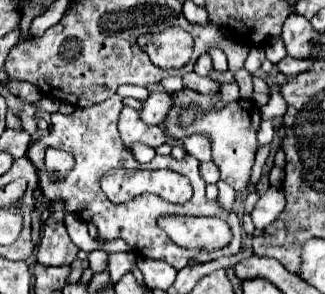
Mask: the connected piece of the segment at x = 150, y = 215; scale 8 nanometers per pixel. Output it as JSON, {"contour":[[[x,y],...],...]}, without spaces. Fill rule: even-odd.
{"contour":[[[114,94],[112,98],[108,98],[106,102],[102,104],[96,104],[96,106],[90,106],[90,108],[76,108],[74,114],[70,116],[64,116],[60,112],[54,112],[52,114],[52,130],[38,138],[30,150],[28,150],[28,158],[30,162],[42,170],[42,176],[40,176],[40,188],[44,190],[44,194],[54,200],[54,198],[60,198],[66,202],[66,210],[68,212],[74,212],[74,214],[80,214],[80,218],[84,222],[92,222],[96,228],[98,228],[98,240],[104,242],[104,240],[112,240],[112,238],[122,238],[130,248],[132,252],[136,252],[138,256],[146,256],[146,258],[152,258],[152,260],[162,260],[162,262],[168,262],[170,266],[174,266],[176,270],[182,270],[190,258],[194,258],[196,262],[210,262],[214,258],[224,256],[224,254],[236,254],[242,249],[242,233],[243,228],[240,222],[240,218],[234,214],[234,212],[226,212],[222,210],[216,202],[208,202],[206,196],[204,196],[204,188],[206,188],[206,182],[204,178],[200,176],[200,162],[186,154],[182,160],[174,160],[172,156],[156,156],[150,164],[140,164],[134,154],[122,144],[122,138],[118,134],[118,114],[122,110],[122,98],[118,94]],[[46,146],[52,146],[52,148],[58,148],[58,150],[66,150],[74,156],[74,168],[72,172],[56,182],[52,178],[48,178],[44,174],[44,150]],[[112,168],[170,168],[170,170],[180,170],[186,178],[192,180],[192,188],[194,188],[194,196],[184,202],[184,204],[170,204],[166,200],[162,200],[160,196],[154,196],[154,194],[142,194],[142,196],[136,196],[124,204],[114,204],[100,188],[100,178],[112,170]],[[166,214],[172,214],[172,216],[196,216],[196,217],[219,217],[222,220],[226,220],[226,224],[230,226],[232,230],[232,246],[226,246],[215,252],[209,253],[205,250],[188,250],[188,248],[182,248],[178,246],[176,242],[172,242],[168,238],[168,234],[164,230],[160,230],[158,226],[158,218],[160,216],[166,216]]]}

